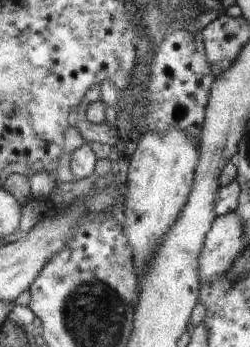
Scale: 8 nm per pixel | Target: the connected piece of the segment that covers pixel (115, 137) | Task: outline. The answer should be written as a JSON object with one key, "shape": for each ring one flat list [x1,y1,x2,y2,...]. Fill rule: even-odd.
{"shape":[[100,85,97,87,91,87,91,91,87,93,87,97,83,99,79,107,80,115,76,126,79,127,79,131,85,135,85,139,91,143,103,143,103,145,111,145,115,147,119,143,119,131,117,127,113,129,107,121,101,123,91,123,89,117,87,117,87,109,93,102,101,100]]}

